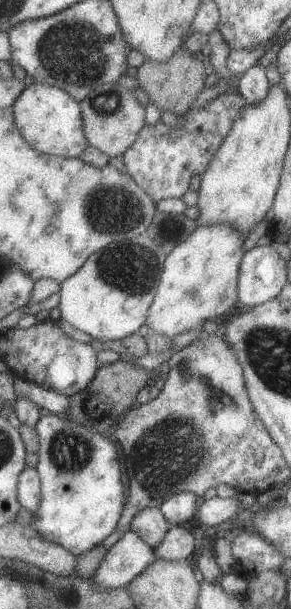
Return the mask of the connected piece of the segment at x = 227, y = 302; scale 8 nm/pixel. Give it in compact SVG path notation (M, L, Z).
M230 224L197 225L190 238L177 244L165 257L158 290L145 322L149 330L173 338L208 320L221 321L234 311L244 241L244 236Z

